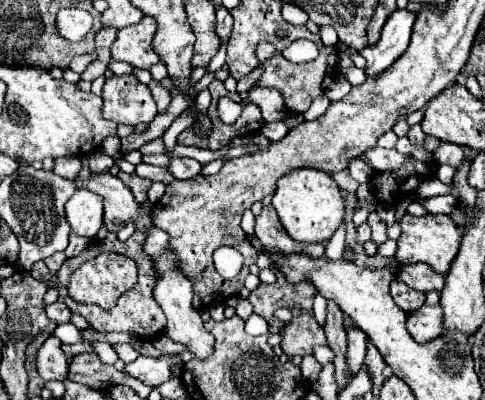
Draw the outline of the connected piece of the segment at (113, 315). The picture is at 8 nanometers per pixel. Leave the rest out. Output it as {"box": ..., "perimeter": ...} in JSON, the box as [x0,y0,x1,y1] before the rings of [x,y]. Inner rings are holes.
{"box":[57,232,167,338],"perimeter":[[[111,232],[103,242],[91,242],[87,246],[87,250],[79,256],[79,258],[73,258],[73,260],[65,260],[63,266],[59,268],[57,272],[57,282],[60,284],[58,301],[67,304],[72,312],[75,314],[81,314],[95,330],[99,332],[135,332],[139,338],[153,338],[160,333],[167,324],[166,317],[155,301],[153,297],[153,286],[155,286],[155,268],[153,268],[153,262],[143,254],[143,234],[133,234],[127,242],[119,242],[117,236]],[[101,252],[115,252],[115,254],[125,254],[129,258],[133,258],[137,262],[137,268],[139,268],[139,280],[135,284],[135,288],[131,288],[128,292],[125,292],[121,298],[119,298],[119,304],[111,310],[101,310],[99,306],[95,304],[79,304],[79,302],[73,302],[67,294],[67,282],[69,282],[69,274],[79,268],[85,260],[101,254]]]}

